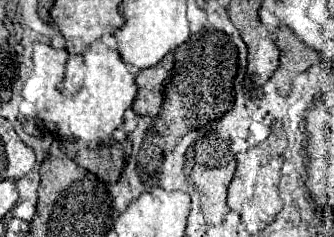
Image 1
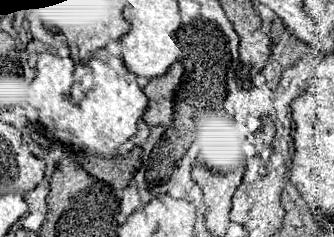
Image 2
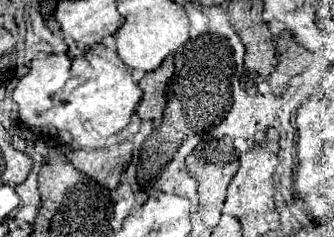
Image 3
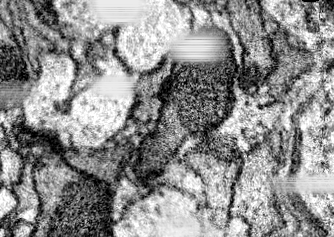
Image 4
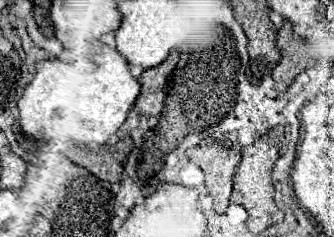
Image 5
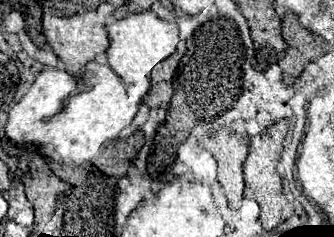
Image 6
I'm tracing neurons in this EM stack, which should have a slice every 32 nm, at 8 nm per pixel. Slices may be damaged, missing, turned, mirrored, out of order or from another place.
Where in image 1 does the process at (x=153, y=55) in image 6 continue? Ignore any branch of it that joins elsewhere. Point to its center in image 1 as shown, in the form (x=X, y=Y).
(x=156, y=23)

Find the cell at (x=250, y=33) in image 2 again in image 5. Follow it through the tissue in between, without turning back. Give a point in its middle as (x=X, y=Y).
(x=250, y=5)

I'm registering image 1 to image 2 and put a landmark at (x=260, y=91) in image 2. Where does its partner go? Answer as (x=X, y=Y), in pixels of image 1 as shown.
(x=269, y=100)

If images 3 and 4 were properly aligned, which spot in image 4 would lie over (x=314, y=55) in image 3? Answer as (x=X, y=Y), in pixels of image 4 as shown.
(x=310, y=55)

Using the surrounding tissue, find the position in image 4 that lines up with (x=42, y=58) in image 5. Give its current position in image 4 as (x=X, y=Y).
(x=45, y=51)

